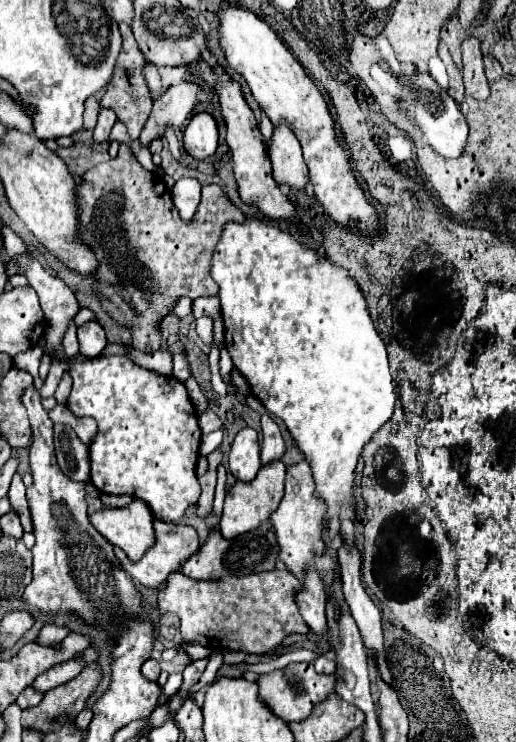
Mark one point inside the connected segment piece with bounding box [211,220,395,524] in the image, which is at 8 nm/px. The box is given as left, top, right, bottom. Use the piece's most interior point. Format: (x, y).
(296, 326)

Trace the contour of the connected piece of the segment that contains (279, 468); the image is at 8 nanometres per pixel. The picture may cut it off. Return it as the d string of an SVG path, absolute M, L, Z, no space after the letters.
M273 460L265 466L261 466L259 474L251 482L235 482L231 490L227 490L225 496L225 508L221 516L221 534L225 538L235 538L239 534L255 530L261 522L267 522L269 516L277 510L277 504L281 502L281 496L285 492L285 464L281 460Z

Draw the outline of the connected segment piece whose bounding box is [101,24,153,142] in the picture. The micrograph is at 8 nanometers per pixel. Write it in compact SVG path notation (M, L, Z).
M119 24L119 30L121 30L121 36L123 36L123 50L121 50L121 56L117 58L115 76L113 76L113 80L109 82L105 96L101 98L101 106L111 108L111 110L117 114L117 118L127 126L129 136L131 136L135 142L139 142L139 134L141 134L141 130L143 130L143 124L149 120L151 108L153 108L153 100L151 100L151 96L149 96L147 82L145 82L145 76L143 76L143 66L147 64L147 60L145 60L143 52L139 50L131 28L129 28L127 24Z

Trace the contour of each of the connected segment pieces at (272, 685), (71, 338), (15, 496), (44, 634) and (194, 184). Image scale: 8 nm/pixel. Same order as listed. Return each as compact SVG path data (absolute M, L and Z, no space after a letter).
M299 662L299 664L289 664L283 670L273 670L269 674L259 676L257 684L259 684L261 700L265 700L279 718L283 718L285 722L301 722L311 716L313 708L319 702L327 700L329 694L335 692L337 676L317 674L313 668L313 662Z
M73 324L73 328L69 328L69 332L65 334L65 340L63 340L63 348L65 348L65 354L71 358L79 352L79 340L77 340L77 326Z
M15 474L15 476L13 476L13 482L11 482L11 488L9 488L7 498L9 498L9 502L11 502L11 508L19 514L23 528L29 532L33 526L31 526L29 506L27 506L27 500L25 500L25 484L23 484L23 480L21 480L21 474Z
M43 626L39 636L35 638L35 642L39 644L59 644L65 636L69 634L67 628L59 628L59 626Z
M183 178L171 188L171 194L181 218L191 222L201 202L201 184L195 178Z

